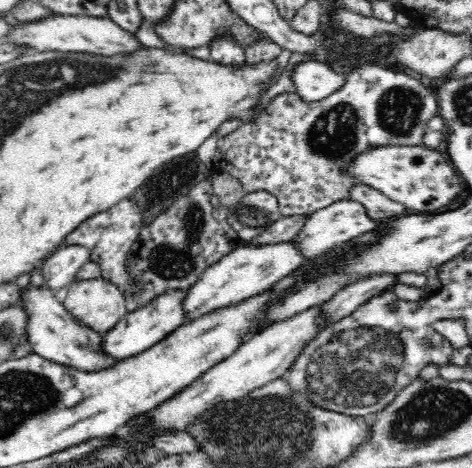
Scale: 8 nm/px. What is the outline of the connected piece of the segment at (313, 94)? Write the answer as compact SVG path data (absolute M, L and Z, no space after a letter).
M310 60L298 63L292 74L296 92L308 102L318 102L345 85L346 75L335 72L329 64Z

